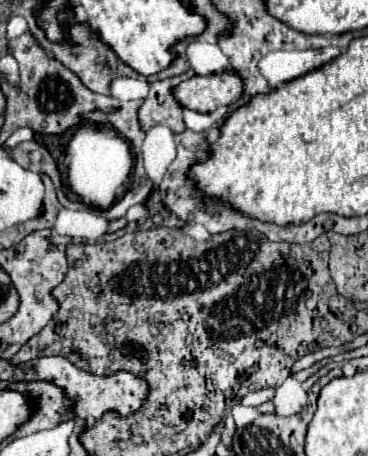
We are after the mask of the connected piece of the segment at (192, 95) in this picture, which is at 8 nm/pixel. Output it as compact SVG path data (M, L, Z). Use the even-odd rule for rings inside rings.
M234 72L192 76L172 88L172 96L182 108L210 114L220 106L230 106L242 96L242 80Z

